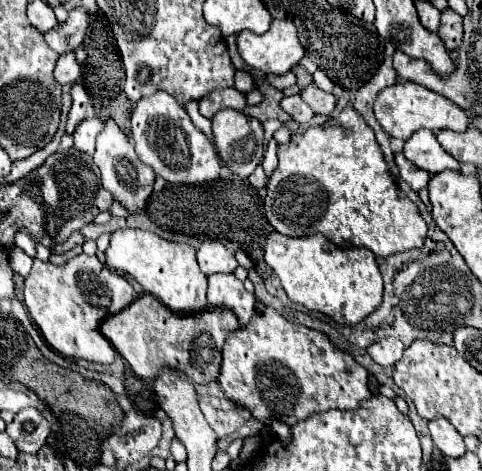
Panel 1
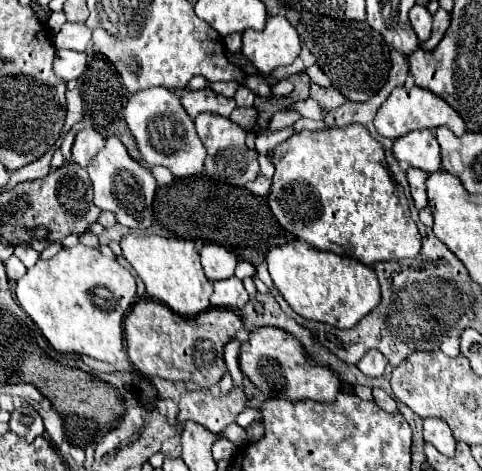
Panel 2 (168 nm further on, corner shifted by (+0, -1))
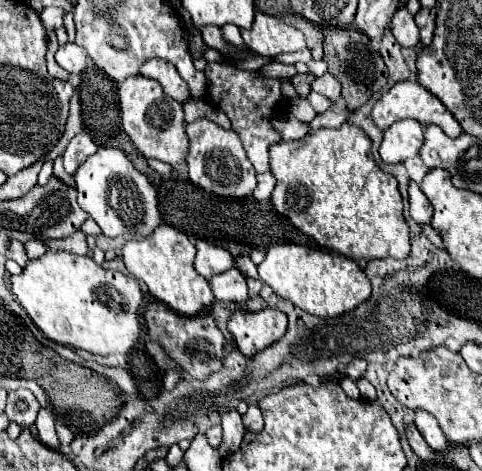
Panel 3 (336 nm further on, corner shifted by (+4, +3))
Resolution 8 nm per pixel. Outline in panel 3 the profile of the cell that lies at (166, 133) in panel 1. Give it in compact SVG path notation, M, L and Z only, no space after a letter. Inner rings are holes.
M132 76L118 84L118 102L122 126L146 158L156 158L170 166L184 164L188 156L188 136L184 132L184 110L180 102L166 96L156 80L144 76Z

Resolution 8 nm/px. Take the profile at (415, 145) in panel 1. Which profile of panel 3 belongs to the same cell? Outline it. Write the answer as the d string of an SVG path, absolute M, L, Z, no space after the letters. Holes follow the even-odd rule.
M400 120L384 132L384 142L380 146L380 158L386 164L398 164L406 158L420 154L424 146L424 128L416 120Z

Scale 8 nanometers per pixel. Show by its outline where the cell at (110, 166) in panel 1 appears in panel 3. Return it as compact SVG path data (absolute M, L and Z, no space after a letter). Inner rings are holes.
M102 146L86 162L82 162L76 170L76 190L80 208L86 210L98 222L104 236L114 238L124 232L150 236L160 224L158 198L154 186L142 172L132 166L126 154L118 148Z

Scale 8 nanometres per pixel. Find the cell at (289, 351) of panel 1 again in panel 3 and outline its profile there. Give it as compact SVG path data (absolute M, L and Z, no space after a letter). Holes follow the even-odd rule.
M266 308L262 312L234 312L234 316L228 322L228 330L232 332L238 350L252 358L256 352L262 352L262 348L268 348L268 344L274 344L284 336L288 328L286 316L280 310Z

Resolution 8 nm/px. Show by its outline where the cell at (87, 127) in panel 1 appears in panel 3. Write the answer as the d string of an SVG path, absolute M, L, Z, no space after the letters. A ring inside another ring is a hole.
M84 132L76 134L76 136L70 140L70 144L68 144L66 152L64 152L64 168L66 168L66 172L74 174L76 168L78 168L88 156L92 156L96 150L98 150L98 148L96 148L94 140L92 140L88 134L84 134Z

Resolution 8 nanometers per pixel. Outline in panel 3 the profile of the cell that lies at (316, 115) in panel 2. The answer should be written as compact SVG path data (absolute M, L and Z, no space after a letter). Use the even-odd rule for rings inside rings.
M310 92L308 96L306 96L306 100L310 102L310 106L318 112L318 114L322 114L322 112L326 112L330 106L332 106L332 102L326 98L326 96L322 96L322 94L316 94L316 92Z

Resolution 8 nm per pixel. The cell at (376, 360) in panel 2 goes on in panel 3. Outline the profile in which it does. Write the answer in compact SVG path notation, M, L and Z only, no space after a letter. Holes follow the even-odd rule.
M354 358L354 360L346 366L346 372L348 372L348 376L350 376L352 380L360 380L360 378L364 376L364 372L366 372L366 366L368 366L368 362L366 362L364 358Z

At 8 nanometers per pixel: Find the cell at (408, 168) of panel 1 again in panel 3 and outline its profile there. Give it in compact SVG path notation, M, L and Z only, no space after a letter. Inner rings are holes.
M410 180L410 216L418 222L418 224L428 224L432 218L432 206L428 204L428 198L424 196L424 192L420 190L420 186Z

